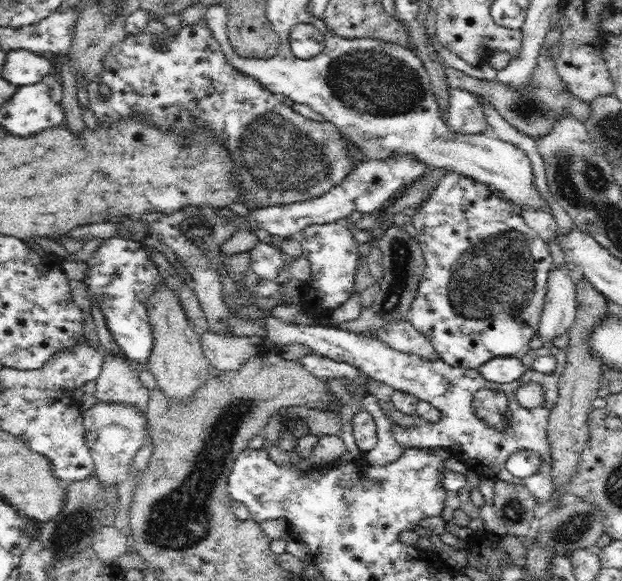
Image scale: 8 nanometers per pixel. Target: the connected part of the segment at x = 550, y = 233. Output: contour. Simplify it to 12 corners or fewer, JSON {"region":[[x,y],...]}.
{"region":[[522,205],[521,217],[548,244],[553,267],[565,263],[550,208]]}

